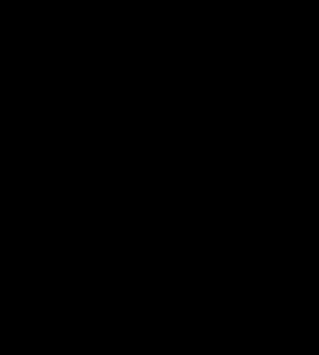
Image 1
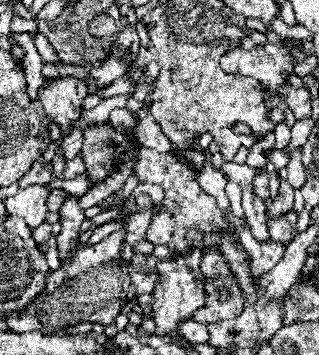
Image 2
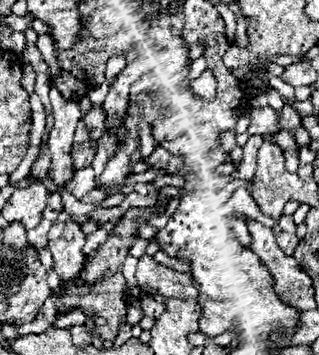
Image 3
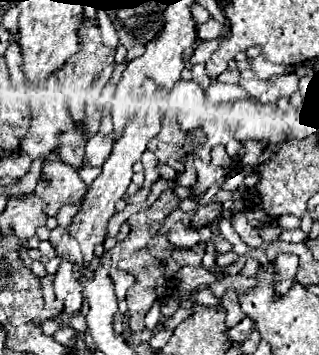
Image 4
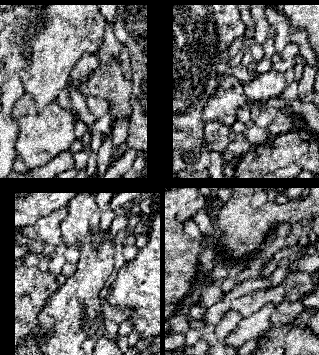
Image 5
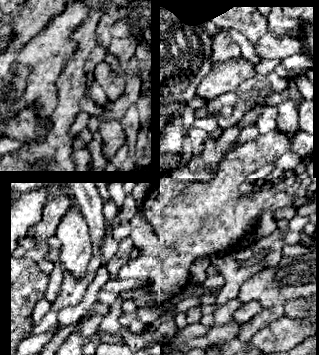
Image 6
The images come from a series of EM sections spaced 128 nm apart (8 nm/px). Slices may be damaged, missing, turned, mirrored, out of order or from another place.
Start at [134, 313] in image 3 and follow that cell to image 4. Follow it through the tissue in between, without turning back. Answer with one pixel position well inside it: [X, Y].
[153, 319]

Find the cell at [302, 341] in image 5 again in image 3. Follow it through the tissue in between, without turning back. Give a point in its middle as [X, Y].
[195, 235]

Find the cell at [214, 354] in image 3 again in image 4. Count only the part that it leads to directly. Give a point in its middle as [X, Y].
[249, 346]

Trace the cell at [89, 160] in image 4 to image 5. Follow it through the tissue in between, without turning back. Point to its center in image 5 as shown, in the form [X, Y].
[44, 200]

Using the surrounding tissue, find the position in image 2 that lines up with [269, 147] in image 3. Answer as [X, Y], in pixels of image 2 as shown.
[263, 145]

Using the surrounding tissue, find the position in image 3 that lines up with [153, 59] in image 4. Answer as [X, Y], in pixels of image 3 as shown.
[170, 47]

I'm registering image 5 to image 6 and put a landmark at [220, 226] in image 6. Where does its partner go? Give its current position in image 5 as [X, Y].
[229, 237]

